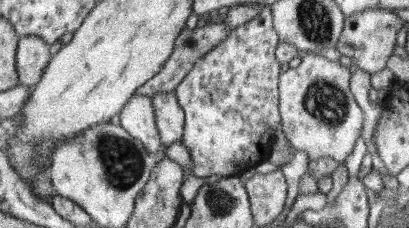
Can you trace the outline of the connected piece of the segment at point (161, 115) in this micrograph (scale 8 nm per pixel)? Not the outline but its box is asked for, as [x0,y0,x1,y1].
[151,91,186,146]

